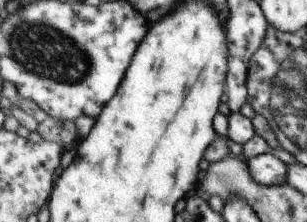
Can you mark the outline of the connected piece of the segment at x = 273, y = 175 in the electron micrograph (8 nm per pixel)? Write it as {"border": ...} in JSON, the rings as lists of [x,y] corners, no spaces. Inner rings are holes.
{"border":[[[273,153],[253,157],[247,161],[251,177],[257,184],[265,186],[280,185],[286,182],[288,165]]]}

